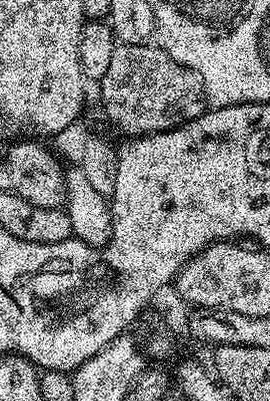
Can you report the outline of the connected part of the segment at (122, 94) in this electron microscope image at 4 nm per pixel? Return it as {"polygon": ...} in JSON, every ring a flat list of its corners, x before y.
{"polygon":[[118,42,111,56,111,65,107,73,103,73,99,87,106,117,125,137,173,131,192,119,198,119,207,109,199,73,179,65,179,61,157,47]]}

